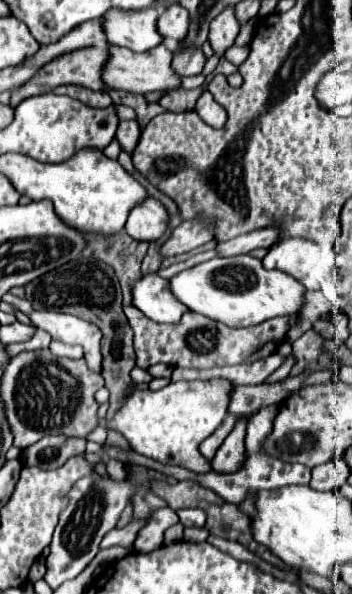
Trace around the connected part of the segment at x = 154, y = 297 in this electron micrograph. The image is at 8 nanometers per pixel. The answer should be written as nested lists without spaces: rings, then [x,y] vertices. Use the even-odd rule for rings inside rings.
[[[144,275],[132,289],[134,305],[146,313],[148,319],[156,323],[178,323],[180,317],[188,311],[170,291],[170,281],[160,275]]]

